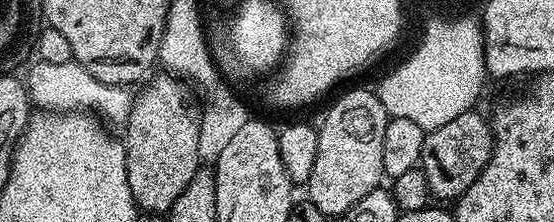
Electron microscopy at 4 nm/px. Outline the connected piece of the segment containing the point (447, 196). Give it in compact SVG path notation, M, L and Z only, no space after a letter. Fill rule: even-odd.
M478 110L460 114L460 118L452 118L452 122L426 133L420 167L430 183L431 197L438 202L457 201L468 190L468 186L480 178L488 166L493 149L494 130L491 121L487 117L485 120Z

